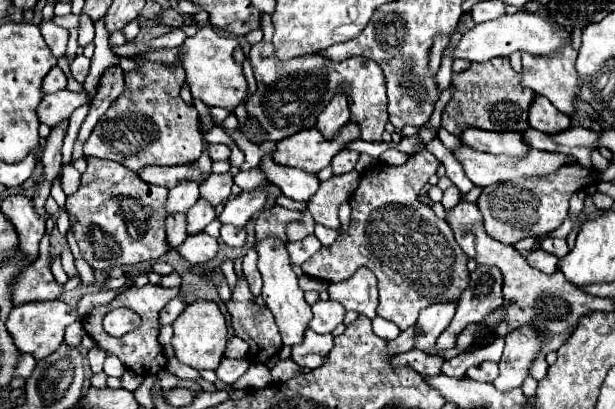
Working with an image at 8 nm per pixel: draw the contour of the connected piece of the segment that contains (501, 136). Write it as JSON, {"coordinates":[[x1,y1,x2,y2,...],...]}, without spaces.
{"coordinates":[[465,129,461,135,461,141,477,151,493,153,493,155,511,155,511,157,523,157,527,155,529,143,523,139,523,133,505,131,483,131,483,129]]}

